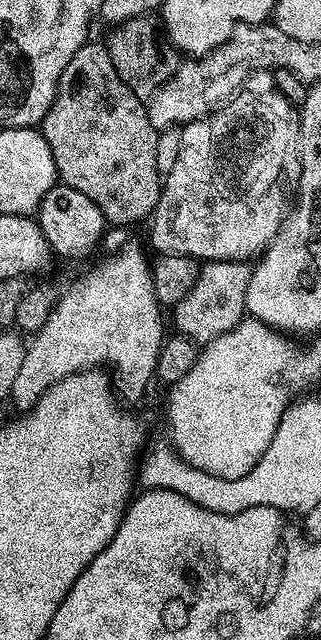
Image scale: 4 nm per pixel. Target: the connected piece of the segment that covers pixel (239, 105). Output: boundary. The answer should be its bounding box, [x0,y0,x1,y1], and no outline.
[149,69,300,263]

